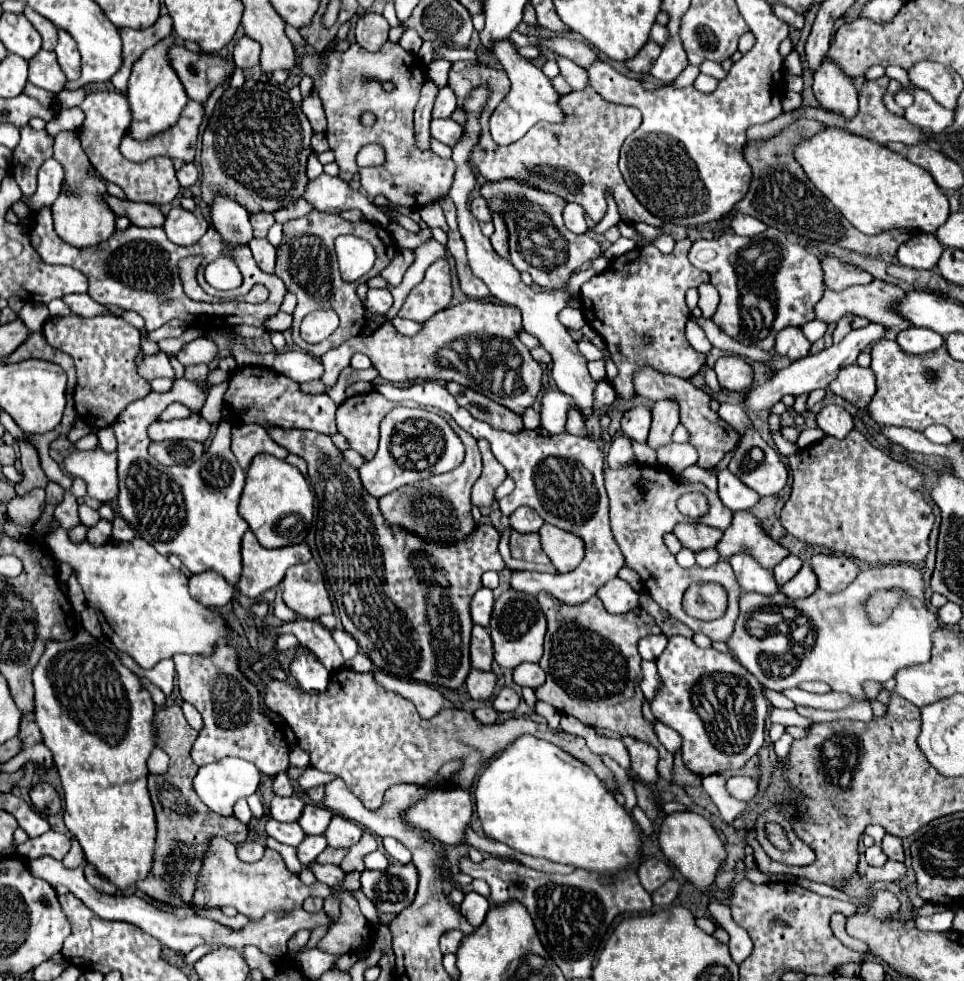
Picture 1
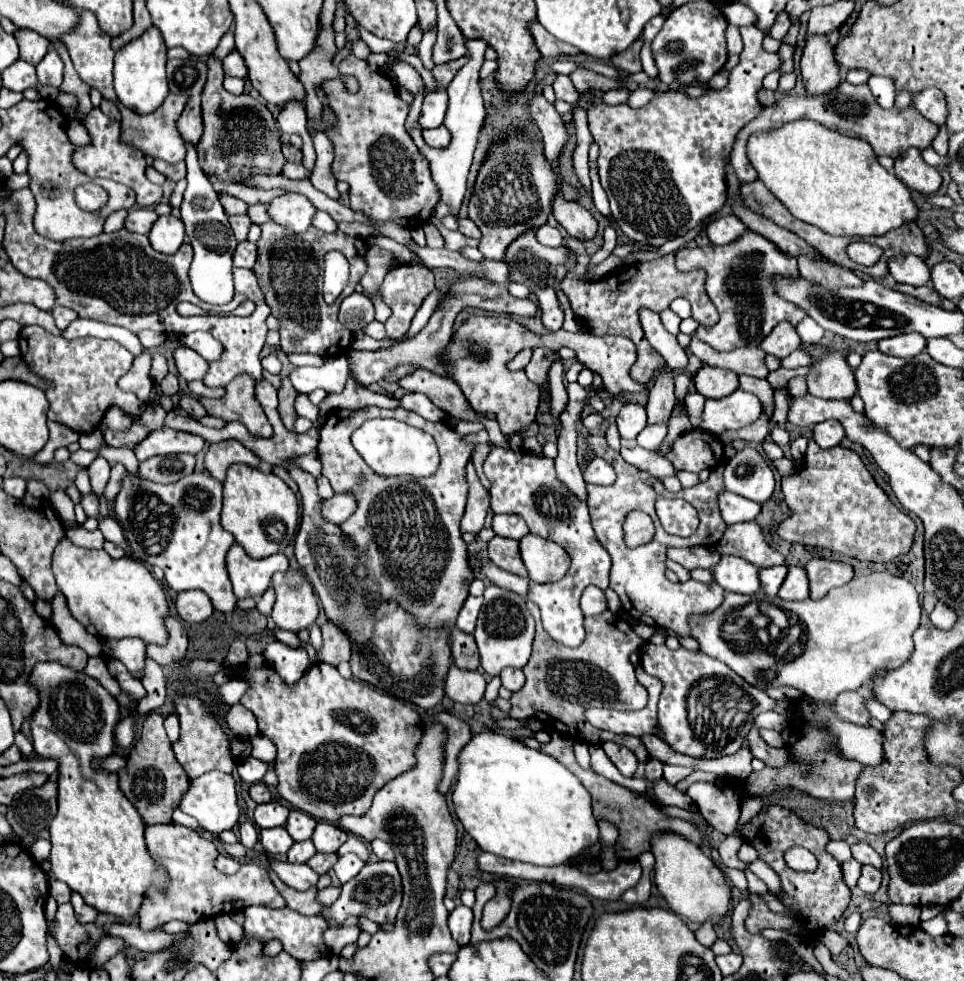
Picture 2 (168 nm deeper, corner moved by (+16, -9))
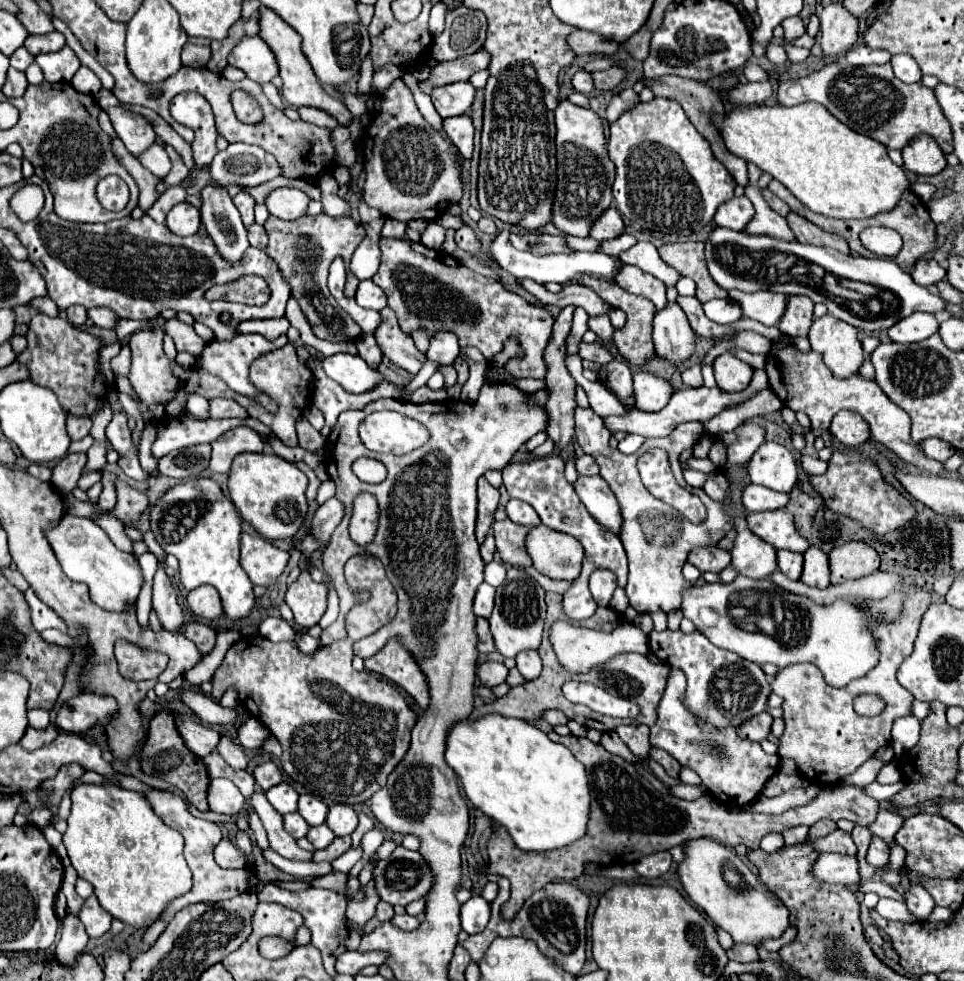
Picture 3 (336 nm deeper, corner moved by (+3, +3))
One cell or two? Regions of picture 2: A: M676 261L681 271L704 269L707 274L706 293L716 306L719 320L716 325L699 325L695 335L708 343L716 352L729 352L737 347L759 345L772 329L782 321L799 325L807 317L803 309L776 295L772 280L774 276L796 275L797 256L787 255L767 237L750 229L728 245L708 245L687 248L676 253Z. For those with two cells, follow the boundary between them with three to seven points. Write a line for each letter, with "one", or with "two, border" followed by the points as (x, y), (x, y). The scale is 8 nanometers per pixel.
A: one

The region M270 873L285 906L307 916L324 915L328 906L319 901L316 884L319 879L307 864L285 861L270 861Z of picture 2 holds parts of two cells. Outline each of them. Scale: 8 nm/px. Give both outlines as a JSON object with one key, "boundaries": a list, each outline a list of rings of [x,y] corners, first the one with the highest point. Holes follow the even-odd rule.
{"boundaries":[[[[270,861],[270,873],[282,880],[285,885],[299,891],[316,888],[319,876],[307,864],[285,861]]],[[[274,876],[273,879],[277,891],[280,892],[280,896],[285,901],[285,906],[307,916],[324,915],[324,910],[328,906],[324,902],[319,901],[317,888],[299,891],[285,885],[277,876]]]]}

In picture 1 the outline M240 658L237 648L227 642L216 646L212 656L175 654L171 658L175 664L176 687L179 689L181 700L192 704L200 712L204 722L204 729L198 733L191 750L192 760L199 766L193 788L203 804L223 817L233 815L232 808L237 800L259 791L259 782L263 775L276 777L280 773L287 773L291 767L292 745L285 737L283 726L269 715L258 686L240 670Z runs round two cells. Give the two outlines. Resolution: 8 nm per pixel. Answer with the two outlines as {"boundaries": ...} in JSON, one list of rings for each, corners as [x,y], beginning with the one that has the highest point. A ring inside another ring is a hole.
{"boundaries":[[[[227,642],[216,646],[212,656],[175,654],[171,660],[176,669],[176,687],[183,702],[192,704],[200,712],[204,729],[194,741],[191,757],[197,766],[218,762],[226,757],[252,762],[261,775],[276,777],[291,767],[291,747],[283,732],[264,705],[258,686],[240,670],[237,648]]],[[[226,757],[218,762],[211,762],[206,766],[199,767],[193,781],[193,788],[203,804],[212,809],[216,814],[225,816],[233,815],[233,807],[237,800],[251,796],[259,791],[261,772],[248,760],[241,758]]]]}

